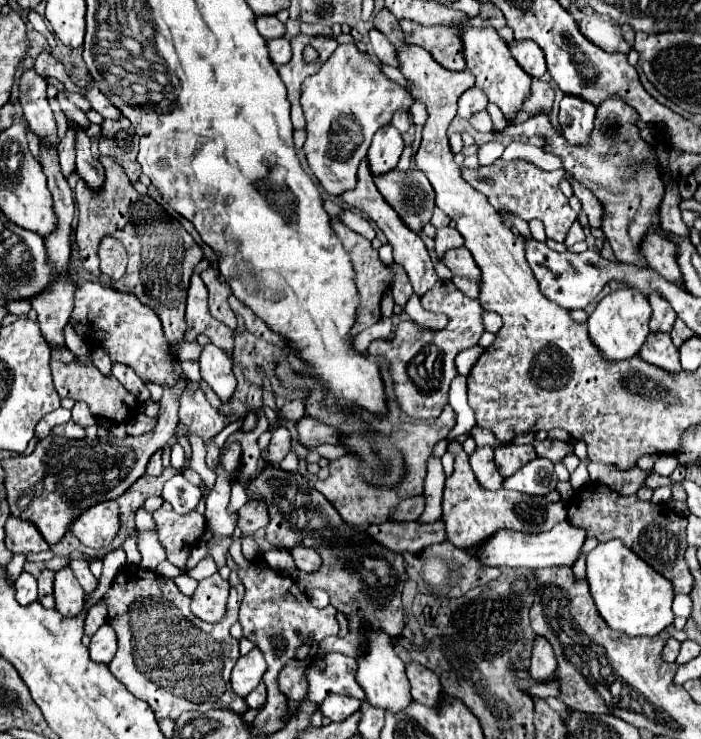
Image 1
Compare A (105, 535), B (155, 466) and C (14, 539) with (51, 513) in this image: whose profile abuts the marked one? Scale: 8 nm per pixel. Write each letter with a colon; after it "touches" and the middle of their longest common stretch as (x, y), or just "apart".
A: touches (88, 508)
B: touches (149, 459)
C: touches (34, 527)

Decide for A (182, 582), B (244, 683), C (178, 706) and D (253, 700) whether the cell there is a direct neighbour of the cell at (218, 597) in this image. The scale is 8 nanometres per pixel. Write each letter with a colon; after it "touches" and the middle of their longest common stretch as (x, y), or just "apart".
A: touches (195, 589)
B: apart
C: touches (198, 616)
D: apart

